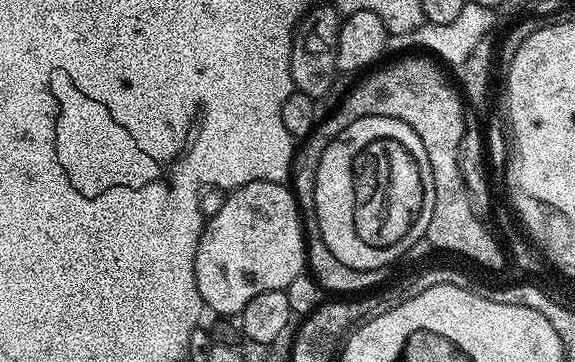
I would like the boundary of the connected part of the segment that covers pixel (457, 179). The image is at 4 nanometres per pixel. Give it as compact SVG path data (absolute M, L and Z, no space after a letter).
M430 56L400 57L403 57L400 61L380 64L364 72L335 109L316 124L311 134L302 138L301 145L305 148L323 145L323 141L332 141L337 135L341 135L341 131L345 131L349 123L357 123L357 119L366 117L401 119L401 123L409 123L409 127L417 131L417 139L421 139L425 155L429 155L429 167L433 167L433 219L429 219L426 244L431 249L444 249L460 258L471 253L468 262L479 257L476 266L481 261L487 261L487 271L497 271L503 265L503 245L499 239L491 241L491 237L483 231L483 219L473 213L471 193L467 189L460 165L460 150L464 146L464 133L469 126L469 121L463 118L464 98L459 98L460 90L453 84L452 78L447 78L442 73L444 70Z

